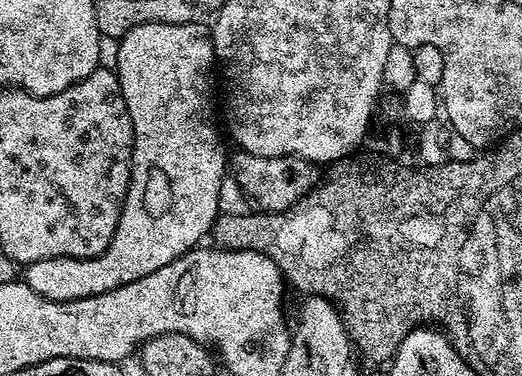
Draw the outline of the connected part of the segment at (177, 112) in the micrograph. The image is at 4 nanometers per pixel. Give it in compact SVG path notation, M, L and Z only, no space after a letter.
M202 21L186 22L185 24L137 24L137 28L129 28L123 38L118 39L120 51L118 53L117 66L114 70L119 77L121 96L125 100L125 108L129 108L129 120L133 124L133 152L131 153L131 179L127 195L121 208L121 216L117 220L117 228L113 232L113 240L109 240L109 248L101 252L95 258L50 258L49 260L37 260L26 263L25 281L37 296L45 296L54 302L72 302L89 296L97 296L101 292L109 292L129 284L133 280L141 280L141 276L149 276L149 272L157 272L157 268L165 268L173 264L182 254L188 254L196 249L203 237L212 233L216 218L221 213L219 207L219 193L223 190L223 173L229 170L229 154L223 151L223 142L219 139L219 130L215 127L215 78L217 82L217 59L210 29L201 24Z

